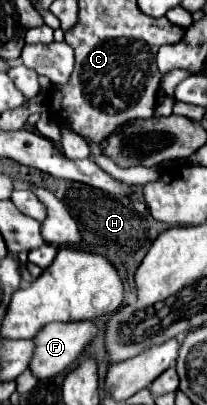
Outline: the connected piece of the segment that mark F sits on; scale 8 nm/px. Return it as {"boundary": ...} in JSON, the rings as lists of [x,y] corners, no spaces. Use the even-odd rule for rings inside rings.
{"boundary":[[[53,322],[35,334],[35,356],[31,356],[29,370],[35,378],[51,378],[65,370],[93,340],[97,328],[93,322]]]}

